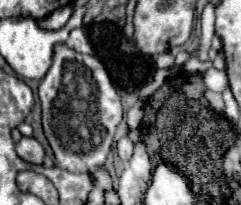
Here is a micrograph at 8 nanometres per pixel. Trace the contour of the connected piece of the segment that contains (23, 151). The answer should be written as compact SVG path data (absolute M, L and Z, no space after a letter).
M22 136L22 140L16 144L16 152L22 160L32 162L32 164L42 164L42 160L44 160L42 146L38 144L38 140L28 138L28 136Z

